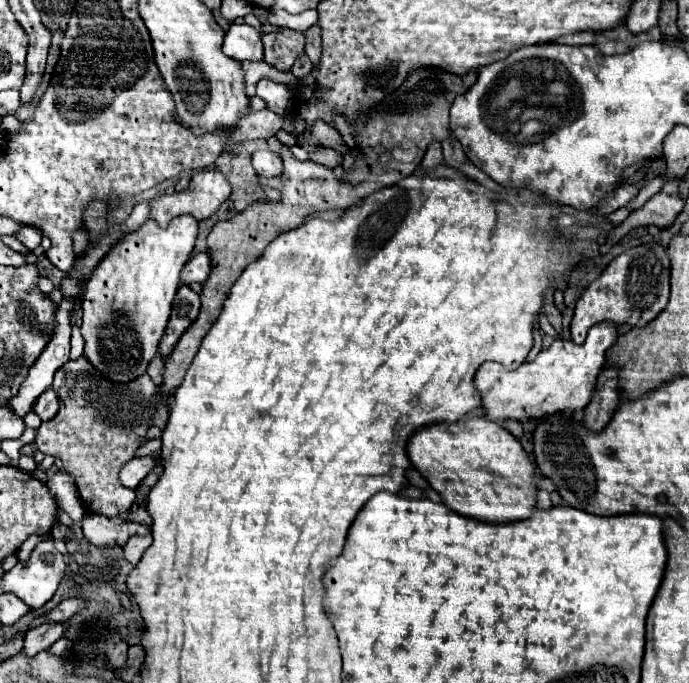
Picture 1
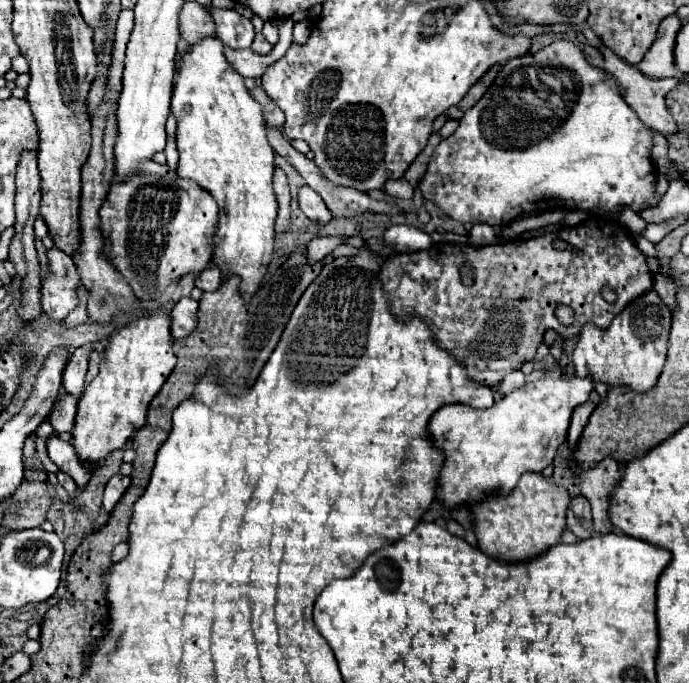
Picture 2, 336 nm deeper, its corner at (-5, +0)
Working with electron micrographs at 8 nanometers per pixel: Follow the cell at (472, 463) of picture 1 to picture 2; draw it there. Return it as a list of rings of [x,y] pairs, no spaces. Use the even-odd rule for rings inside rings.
[[[524,474],[510,496],[490,496],[488,500],[474,504],[476,514],[474,532],[478,546],[488,556],[500,562],[522,562],[534,560],[548,548],[560,542],[560,534],[566,530],[566,510],[570,496],[566,488],[556,486],[542,474]]]

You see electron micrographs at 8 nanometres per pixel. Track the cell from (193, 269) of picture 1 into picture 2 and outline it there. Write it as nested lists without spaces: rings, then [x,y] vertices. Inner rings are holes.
[[[204,268],[196,276],[196,288],[200,288],[202,292],[214,292],[220,284],[222,284],[222,274],[218,268]]]

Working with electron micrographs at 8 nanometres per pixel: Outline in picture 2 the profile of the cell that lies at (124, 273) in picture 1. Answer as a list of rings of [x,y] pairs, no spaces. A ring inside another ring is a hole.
[[[152,312],[150,316],[136,318],[124,328],[116,328],[108,338],[108,348],[100,354],[100,372],[84,388],[78,400],[76,422],[72,428],[72,446],[80,462],[98,468],[106,458],[122,448],[136,430],[146,426],[146,414],[152,398],[158,394],[172,368],[176,356],[172,352],[170,316]]]

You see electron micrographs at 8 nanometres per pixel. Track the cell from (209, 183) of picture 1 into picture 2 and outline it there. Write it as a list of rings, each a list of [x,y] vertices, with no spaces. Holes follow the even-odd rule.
[[[146,160],[146,164],[142,164],[142,172],[138,172],[134,180],[126,180],[126,184],[112,180],[110,196],[106,196],[106,204],[102,204],[102,236],[106,236],[106,256],[110,256],[112,264],[128,280],[136,298],[144,302],[160,298],[170,282],[206,268],[212,258],[210,236],[214,236],[216,226],[218,206],[212,196],[198,188],[192,180],[178,178],[168,164],[156,164],[154,160]]]

